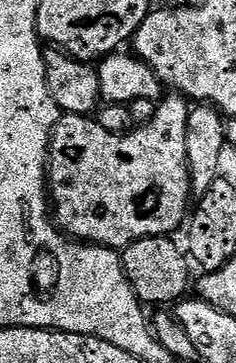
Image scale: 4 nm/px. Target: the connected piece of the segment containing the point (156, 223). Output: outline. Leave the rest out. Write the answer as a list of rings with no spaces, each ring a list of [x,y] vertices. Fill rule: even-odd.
[[[168,94],[158,100],[148,123],[136,126],[134,131],[126,135],[109,133],[101,129],[98,121],[86,115],[60,114],[51,134],[51,150],[47,160],[49,203],[59,230],[76,241],[122,249],[128,247],[134,239],[154,235],[170,236],[175,233],[171,231],[177,230],[179,226],[182,228],[193,199],[185,153],[185,125],[189,121],[190,112],[191,107],[184,96]]]

